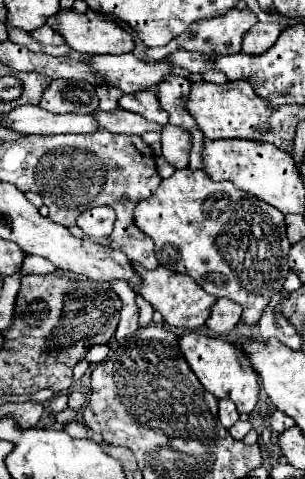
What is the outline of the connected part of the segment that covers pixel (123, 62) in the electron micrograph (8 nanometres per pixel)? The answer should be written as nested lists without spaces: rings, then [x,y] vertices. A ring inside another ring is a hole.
[[[133,53],[127,55],[95,55],[89,65],[103,75],[109,85],[123,89],[125,93],[157,87],[169,71],[175,67],[167,57],[161,61],[143,61]]]

